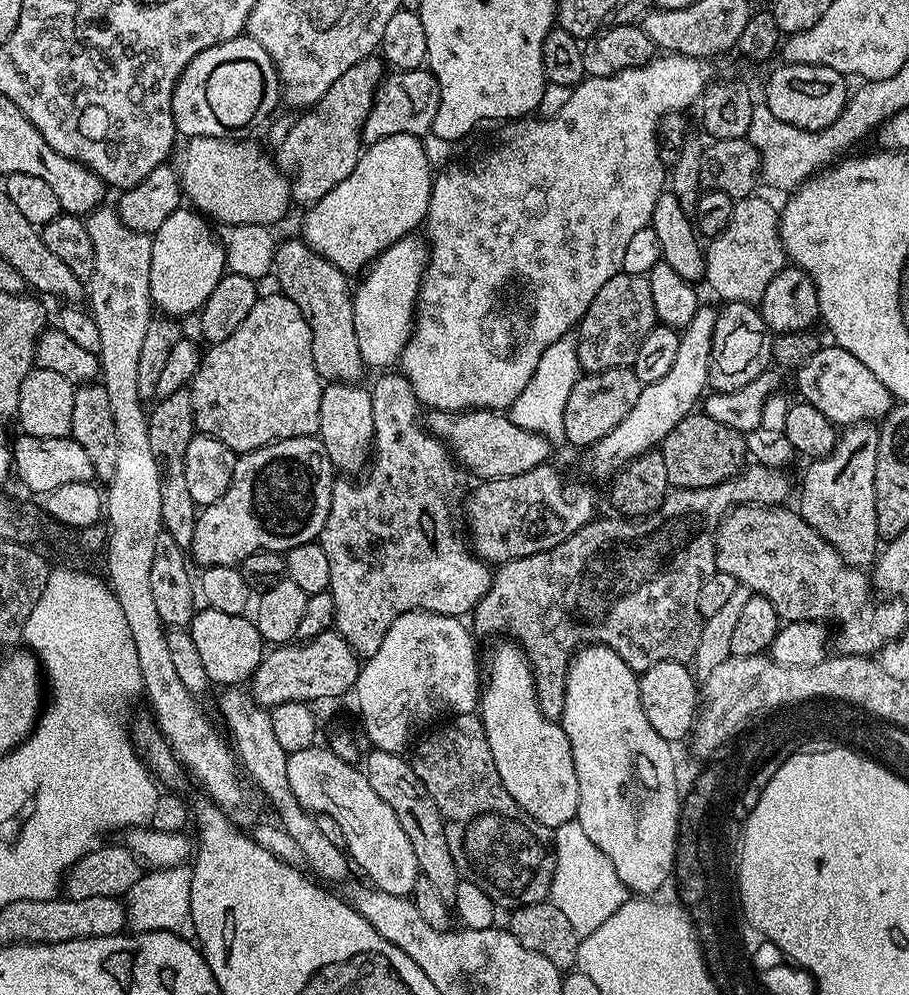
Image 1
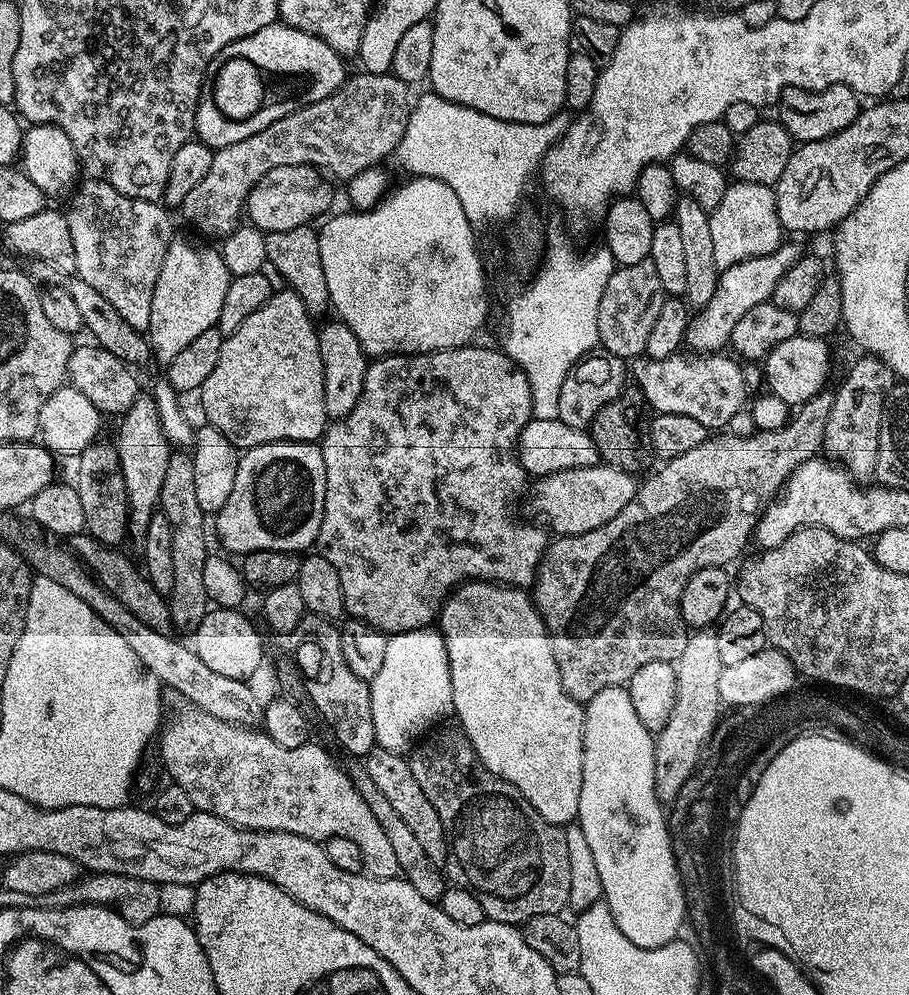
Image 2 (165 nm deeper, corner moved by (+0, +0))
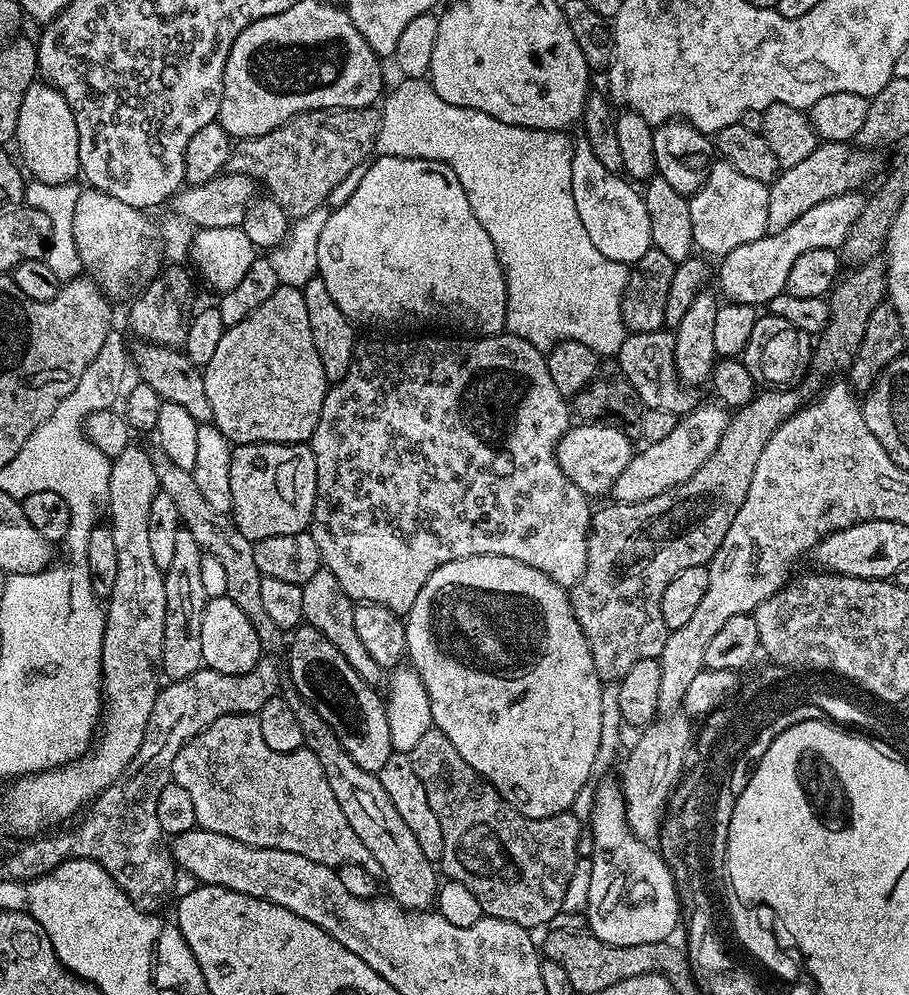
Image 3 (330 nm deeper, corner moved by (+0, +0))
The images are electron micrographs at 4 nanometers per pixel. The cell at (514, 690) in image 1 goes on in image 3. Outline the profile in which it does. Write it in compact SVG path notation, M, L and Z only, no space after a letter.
M471 556L470 558L462 558L454 562L446 562L442 566L438 566L438 570L434 570L434 574L430 574L430 578L426 578L426 586L422 586L422 591L418 594L418 598L414 598L414 606L410 606L410 610L406 614L404 629L406 630L407 663L417 672L422 686L425 687L430 702L430 710L432 711L433 725L440 728L442 734L446 734L446 738L450 738L450 742L454 742L454 750L458 750L458 754L462 754L462 758L466 758L466 762L470 762L470 766L474 766L474 770L479 776L483 776L488 783L493 784L498 790L498 794L502 794L502 798L506 802L510 802L510 806L514 806L514 810L526 814L526 818L534 818L535 820L538 818L550 818L559 812L569 811L572 803L578 797L579 791L589 787L590 781L588 779L591 778L592 774L594 775L595 758L599 750L599 738L602 736L602 690L604 688L600 675L594 670L594 658L590 654L590 646L586 642L586 638L582 634L582 628L578 626L578 622L572 613L572 602L569 593L557 586L550 578L546 578L546 574L534 570L534 566L526 566L522 562L514 562L514 558Z

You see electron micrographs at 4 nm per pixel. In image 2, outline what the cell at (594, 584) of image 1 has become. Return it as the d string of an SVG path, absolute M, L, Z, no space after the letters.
M831 391L820 392L814 398L810 398L804 404L799 405L791 413L788 425L778 430L769 432L757 431L748 437L738 437L731 434L712 434L702 442L702 446L694 446L694 450L686 450L673 460L665 460L659 466L660 469L649 478L648 481L639 485L636 497L619 514L614 514L610 522L598 526L598 530L590 530L586 534L577 536L562 536L553 539L545 550L540 560L540 569L536 572L536 582L531 589L530 595L536 602L536 609L544 619L544 625L548 628L548 635L552 637L552 649L554 650L554 662L558 662L558 678L562 678L562 690L575 700L587 702L598 694L598 690L618 688L627 685L630 678L634 678L635 672L642 670L650 662L673 663L682 654L690 635L690 629L685 624L680 613L680 599L682 590L686 590L686 582L698 570L707 568L722 568L731 565L731 560L743 550L753 539L756 531L756 521L760 519L761 512L765 507L776 499L783 489L789 474L802 462L813 459L823 449L824 435L826 434L826 421L830 418L830 410L834 406L834 395Z

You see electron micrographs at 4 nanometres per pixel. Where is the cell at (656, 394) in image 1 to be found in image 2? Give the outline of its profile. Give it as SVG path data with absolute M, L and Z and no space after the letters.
M784 242L769 256L750 258L746 262L738 262L738 266L723 269L710 302L706 302L706 306L689 319L687 347L692 347L691 351L696 354L716 354L727 349L734 334L734 325L754 306L771 301L774 286L778 286L782 274L786 274L801 255L802 249L798 245Z

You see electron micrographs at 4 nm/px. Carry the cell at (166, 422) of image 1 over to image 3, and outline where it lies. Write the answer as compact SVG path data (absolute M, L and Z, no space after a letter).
M183 526L176 534L174 559L170 566L163 569L166 586L166 626L162 638L163 675L169 681L190 678L204 663L202 658L202 614L206 610L210 597L202 587L202 558L204 554L194 542L194 534Z

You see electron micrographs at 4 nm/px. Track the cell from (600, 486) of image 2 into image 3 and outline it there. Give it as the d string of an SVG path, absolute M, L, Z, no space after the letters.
M719 402L711 403L701 403L692 412L683 413L666 438L644 444L641 452L639 449L633 455L626 470L618 474L610 493L611 499L618 504L646 502L646 498L658 498L658 494L686 482L690 474L698 474L698 470L702 470L702 462L718 450L718 442L722 442L722 434L726 434L730 419L729 409Z

